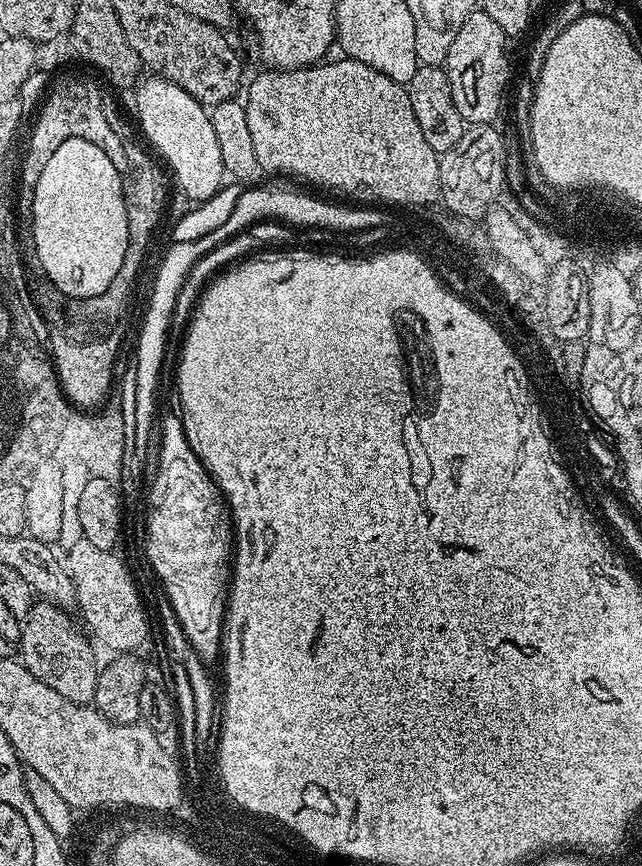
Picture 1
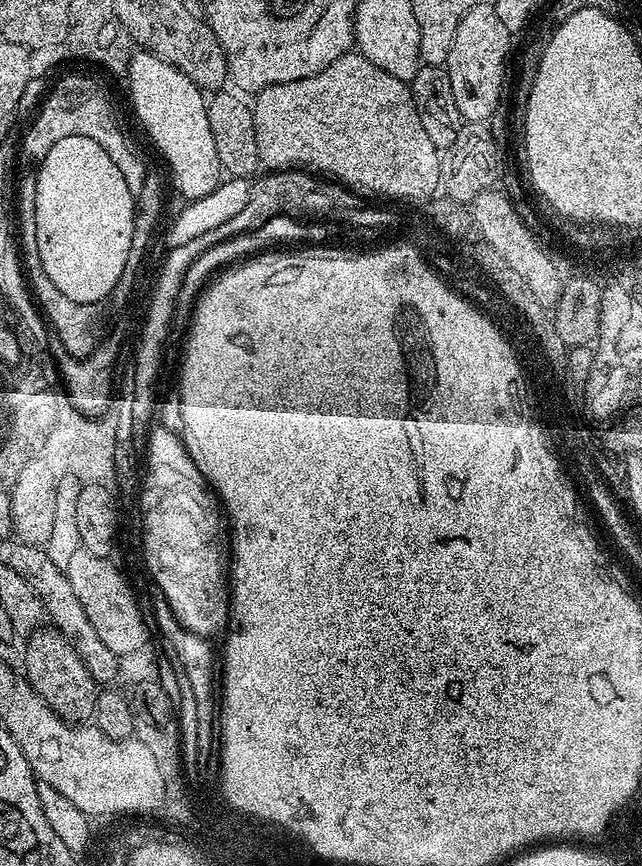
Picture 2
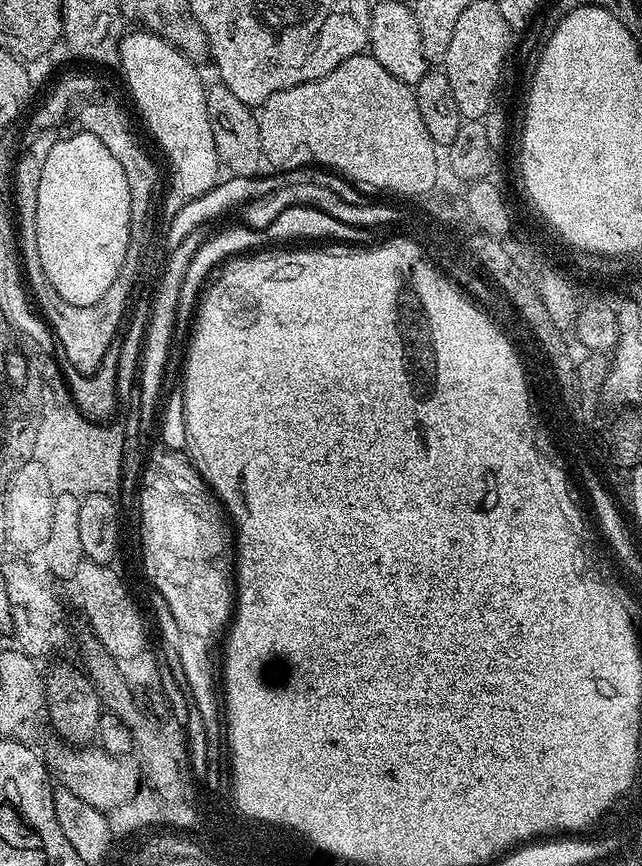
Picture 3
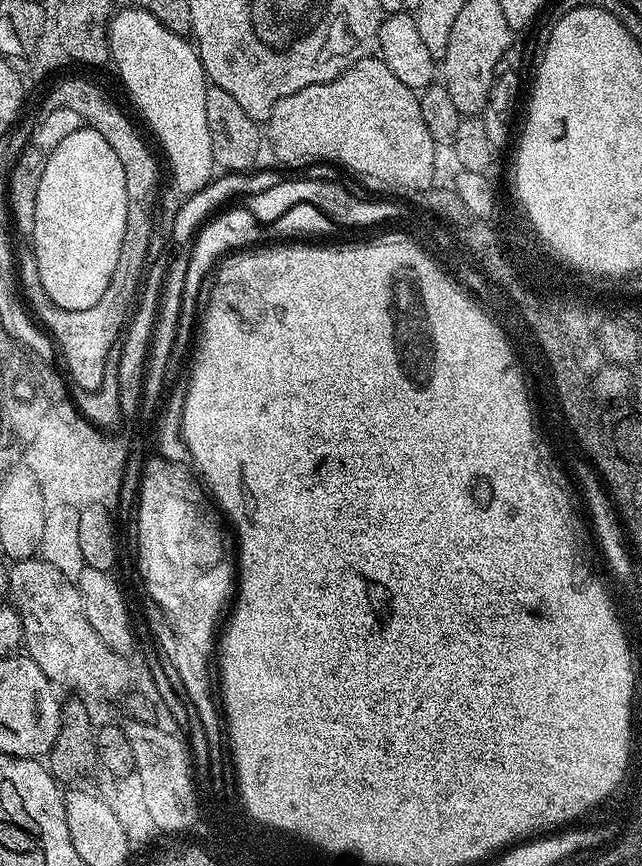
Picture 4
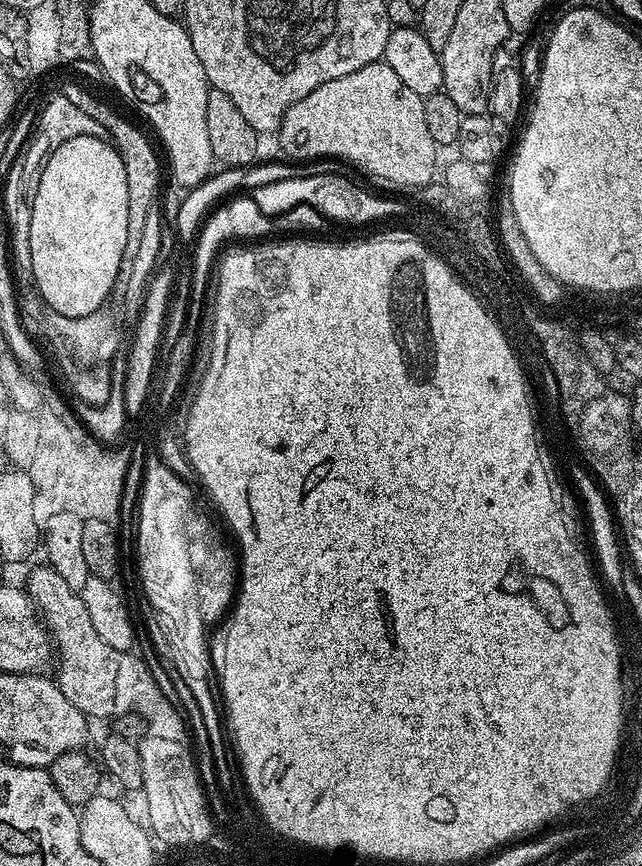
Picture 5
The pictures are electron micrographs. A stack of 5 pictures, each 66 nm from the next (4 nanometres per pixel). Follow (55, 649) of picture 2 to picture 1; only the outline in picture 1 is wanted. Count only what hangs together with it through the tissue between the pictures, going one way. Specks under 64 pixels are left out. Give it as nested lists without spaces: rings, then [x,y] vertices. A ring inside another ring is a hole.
[[[33,603],[22,620],[24,629],[18,645],[18,656],[26,670],[30,670],[34,678],[38,678],[38,682],[46,682],[50,690],[56,690],[70,702],[88,706],[96,699],[100,677],[98,664],[96,666],[97,649],[86,635],[85,629],[79,623],[76,625],[68,616],[71,615],[56,604]]]

